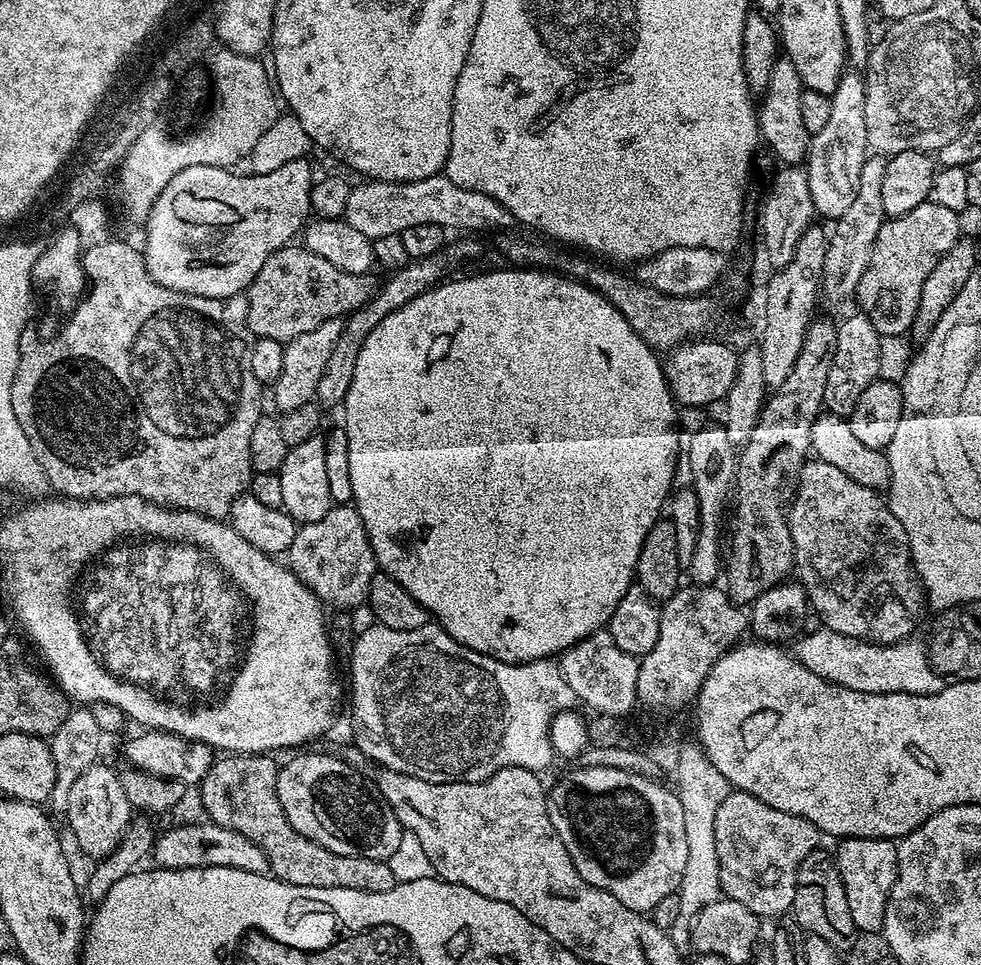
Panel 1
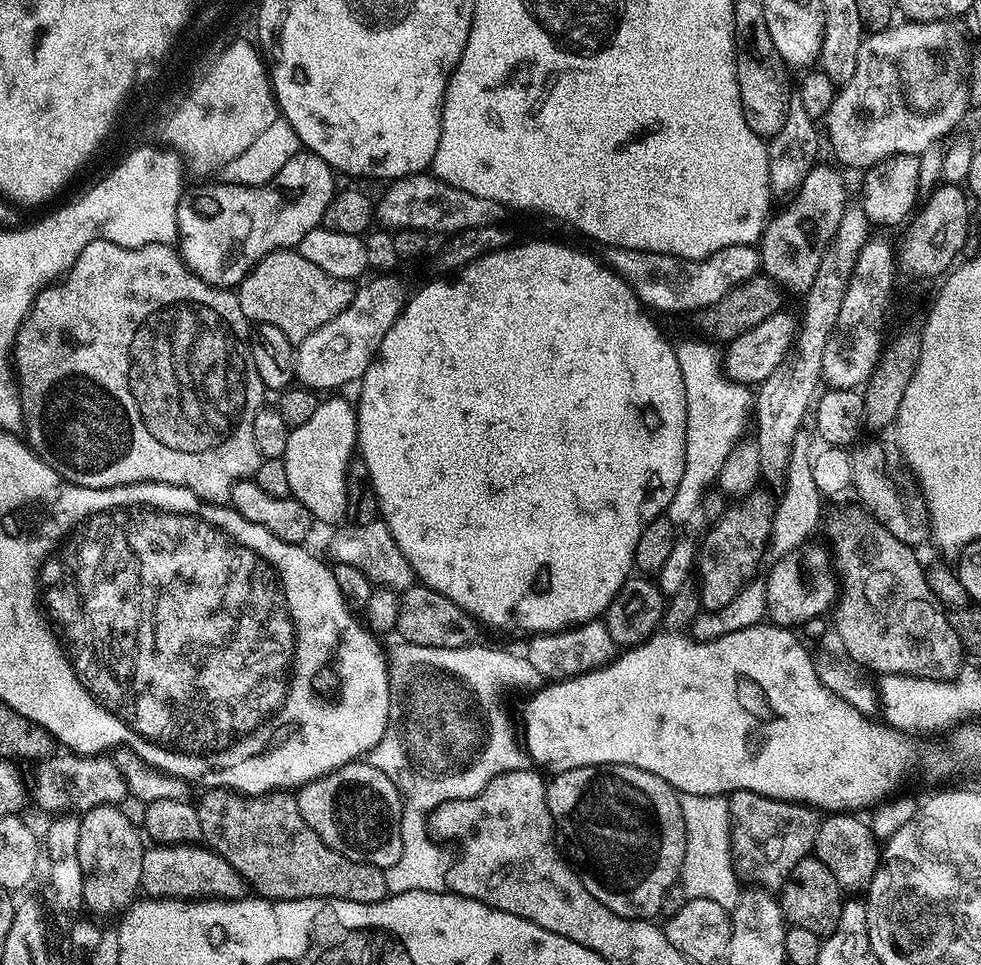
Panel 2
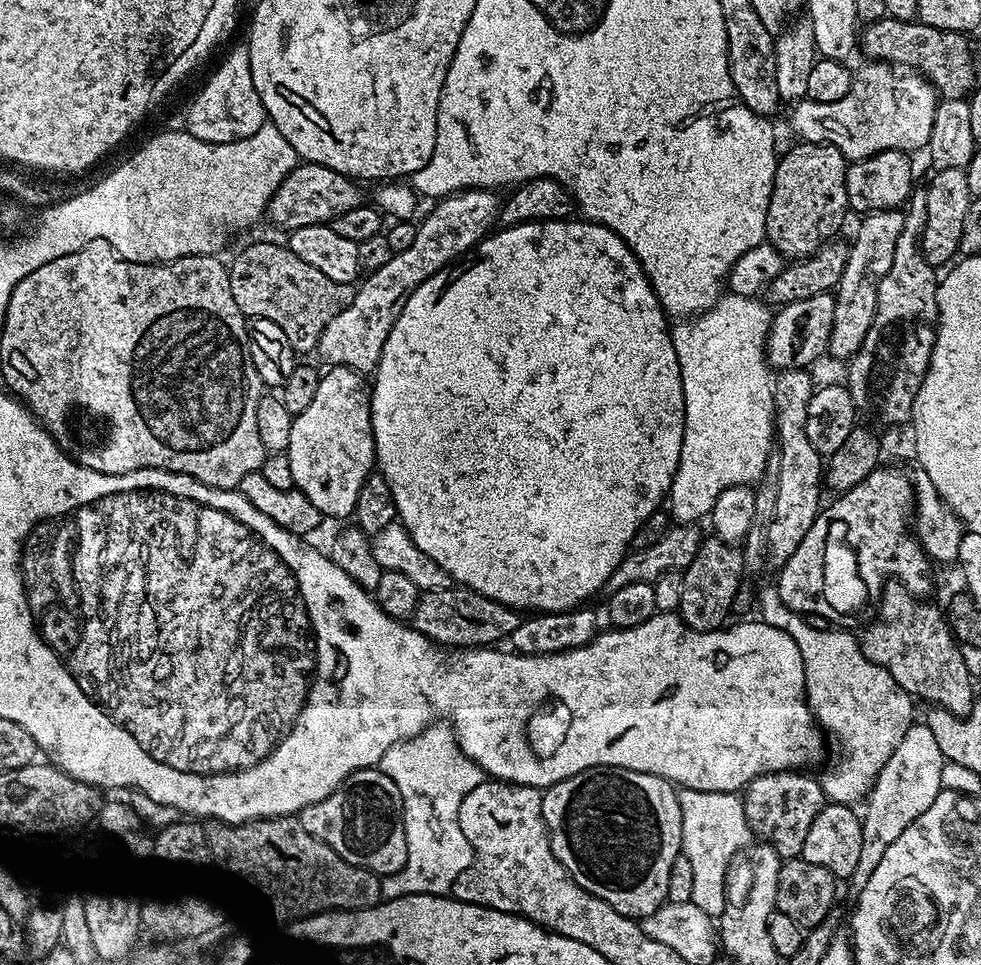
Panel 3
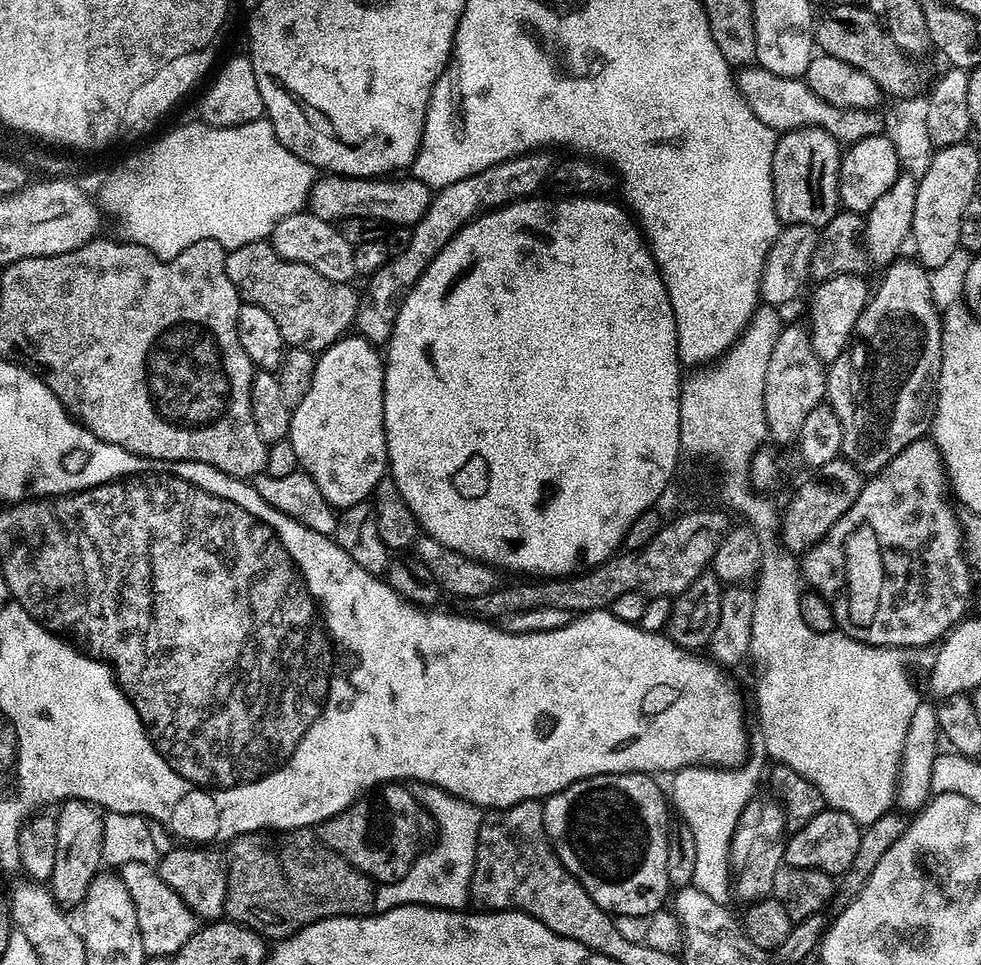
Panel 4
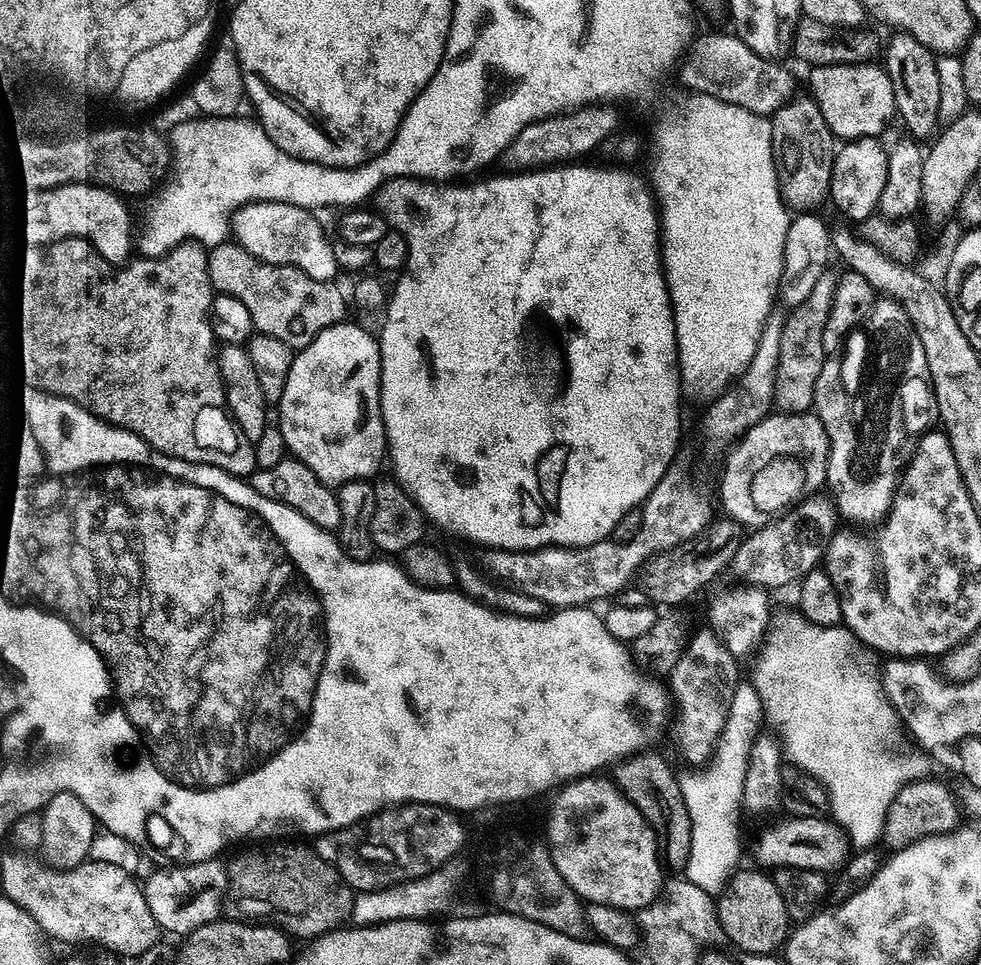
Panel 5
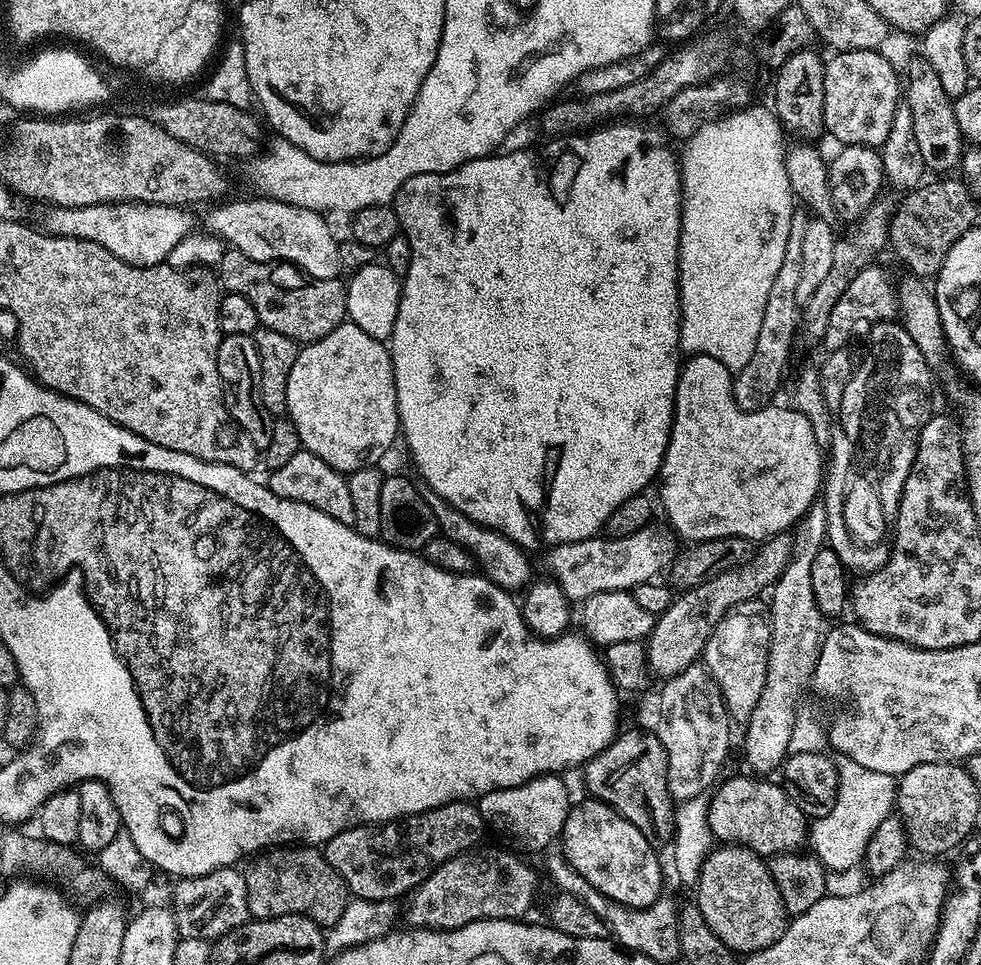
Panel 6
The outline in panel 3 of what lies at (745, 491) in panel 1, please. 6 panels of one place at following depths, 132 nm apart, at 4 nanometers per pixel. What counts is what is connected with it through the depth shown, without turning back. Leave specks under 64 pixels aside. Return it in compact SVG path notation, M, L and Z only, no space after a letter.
M705 539L694 562L690 562L690 566L684 569L683 575L682 600L678 615L685 626L699 632L712 632L716 628L725 627L729 619L728 611L740 592L740 579L745 579L746 576L743 551L725 540Z

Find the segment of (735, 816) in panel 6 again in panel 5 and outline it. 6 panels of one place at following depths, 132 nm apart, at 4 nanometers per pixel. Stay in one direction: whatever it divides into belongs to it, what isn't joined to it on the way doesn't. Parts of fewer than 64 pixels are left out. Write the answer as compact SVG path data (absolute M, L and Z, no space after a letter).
M794 816L784 818L781 824L768 828L756 846L756 860L768 870L801 868L825 874L836 874L850 860L850 841L844 829L831 818L824 816Z

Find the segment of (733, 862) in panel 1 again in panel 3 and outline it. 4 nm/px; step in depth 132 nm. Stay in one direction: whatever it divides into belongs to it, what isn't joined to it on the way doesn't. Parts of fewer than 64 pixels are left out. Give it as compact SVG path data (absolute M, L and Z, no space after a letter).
M793 770L756 776L742 792L746 822L753 837L768 844L781 858L799 857L802 842L806 842L811 824L814 823L814 818L818 818L826 803L819 779L815 775L804 775L808 774Z

